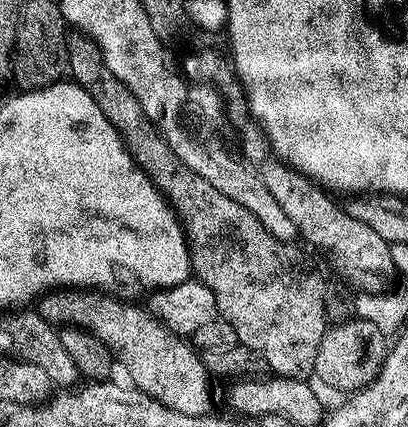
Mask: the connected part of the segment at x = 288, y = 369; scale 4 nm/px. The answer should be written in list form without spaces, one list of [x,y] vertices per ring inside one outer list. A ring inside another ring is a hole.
[[[78,32],[68,33],[67,58],[69,59],[69,74],[75,83],[89,92],[105,112],[105,120],[117,128],[123,141],[123,147],[129,152],[131,159],[145,172],[145,176],[154,184],[160,194],[166,199],[172,213],[182,227],[183,235],[187,238],[187,251],[191,257],[192,275],[213,292],[213,300],[217,300],[219,317],[233,324],[233,332],[237,332],[240,346],[253,348],[257,356],[265,360],[268,371],[281,378],[310,379],[315,373],[315,357],[317,348],[321,348],[321,340],[329,328],[327,322],[327,286],[323,283],[323,274],[311,263],[312,255],[302,245],[295,242],[277,240],[269,232],[265,232],[265,224],[249,212],[249,208],[241,208],[237,200],[229,200],[222,192],[217,192],[205,176],[197,176],[193,168],[188,168],[180,160],[173,148],[165,144],[156,123],[145,116],[145,108],[141,108],[141,100],[105,68],[105,60],[91,38]]]

